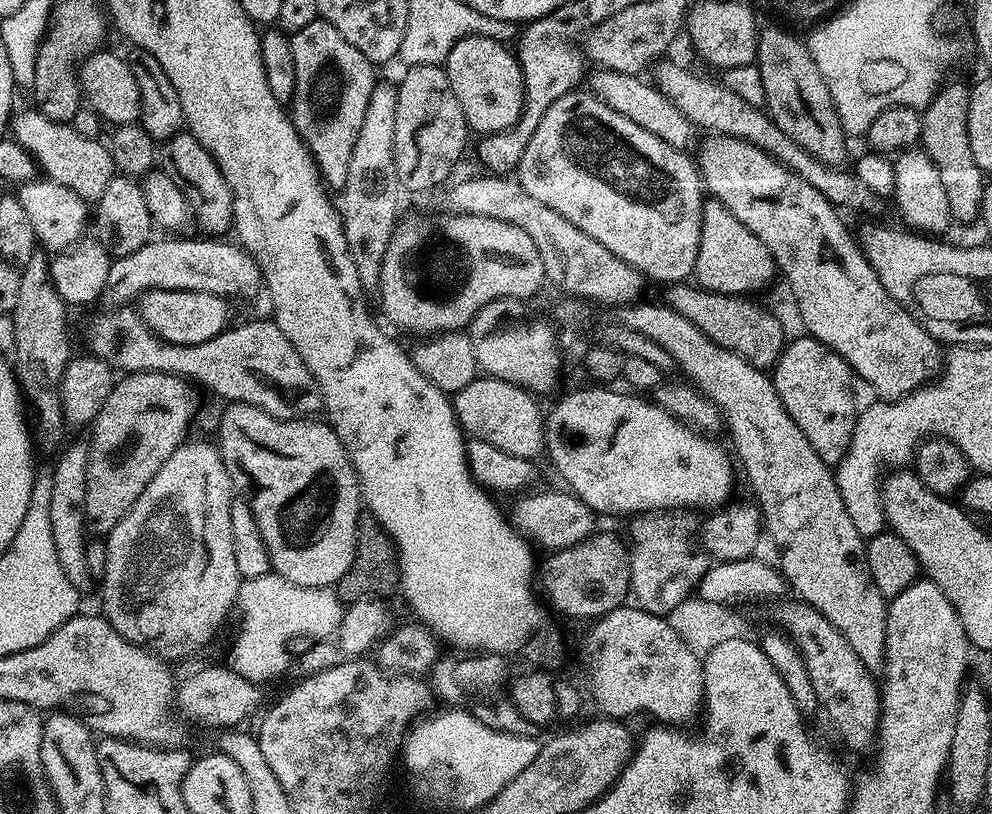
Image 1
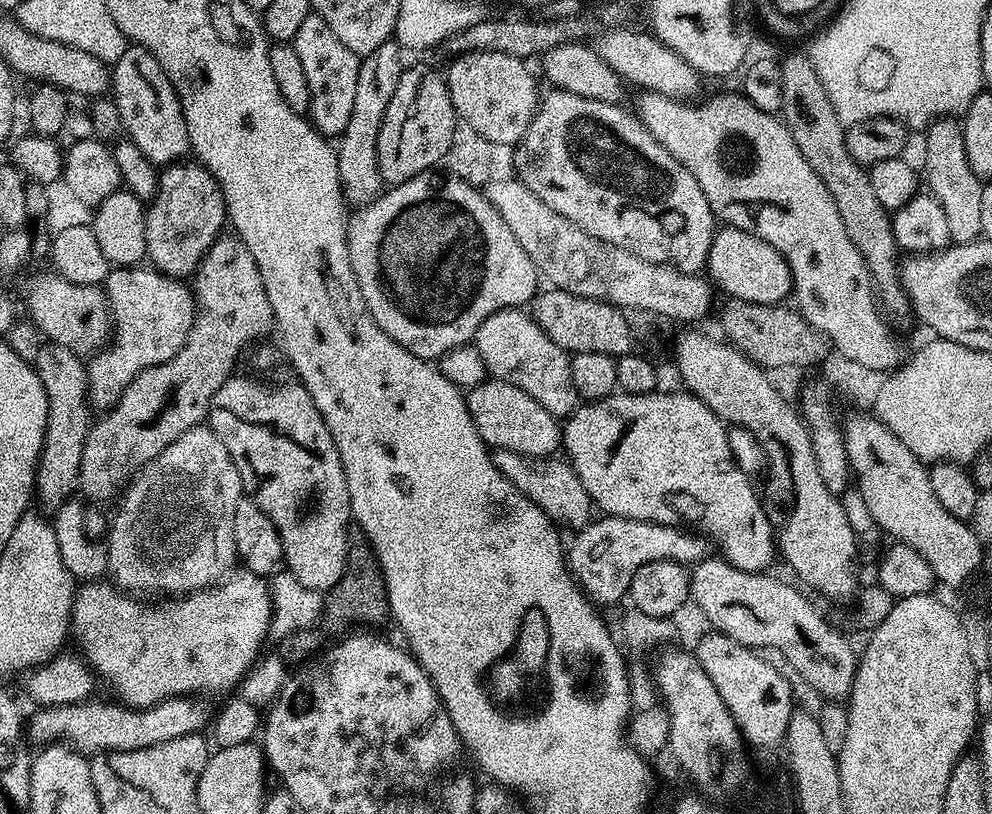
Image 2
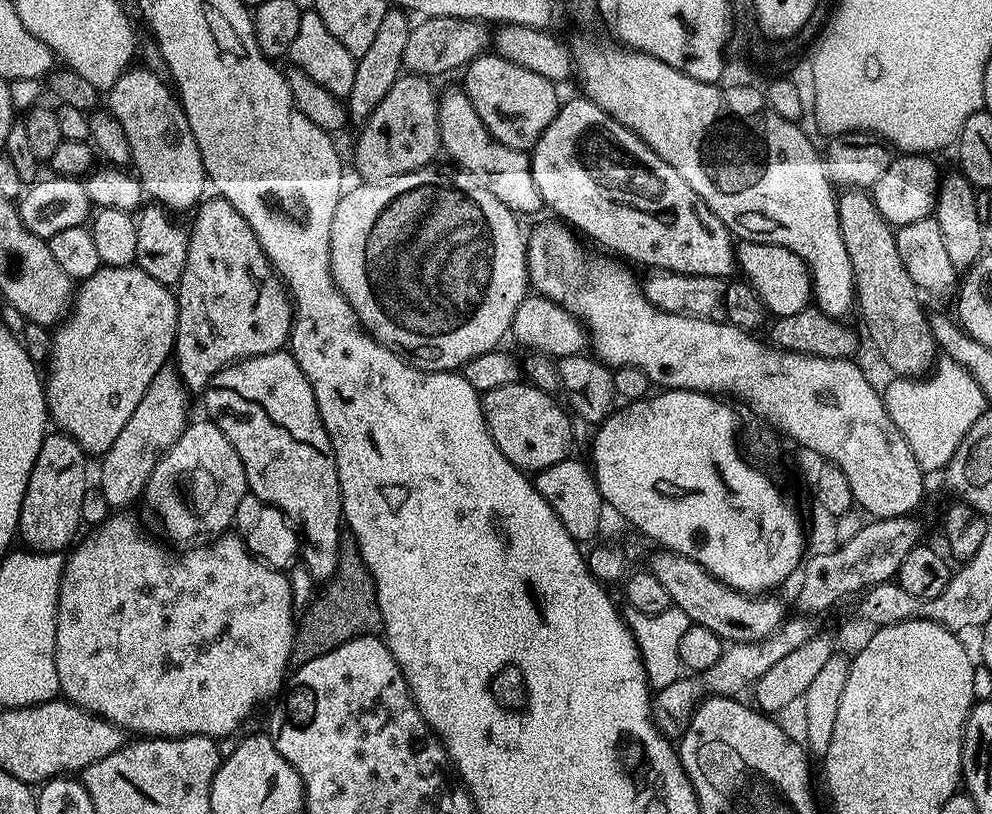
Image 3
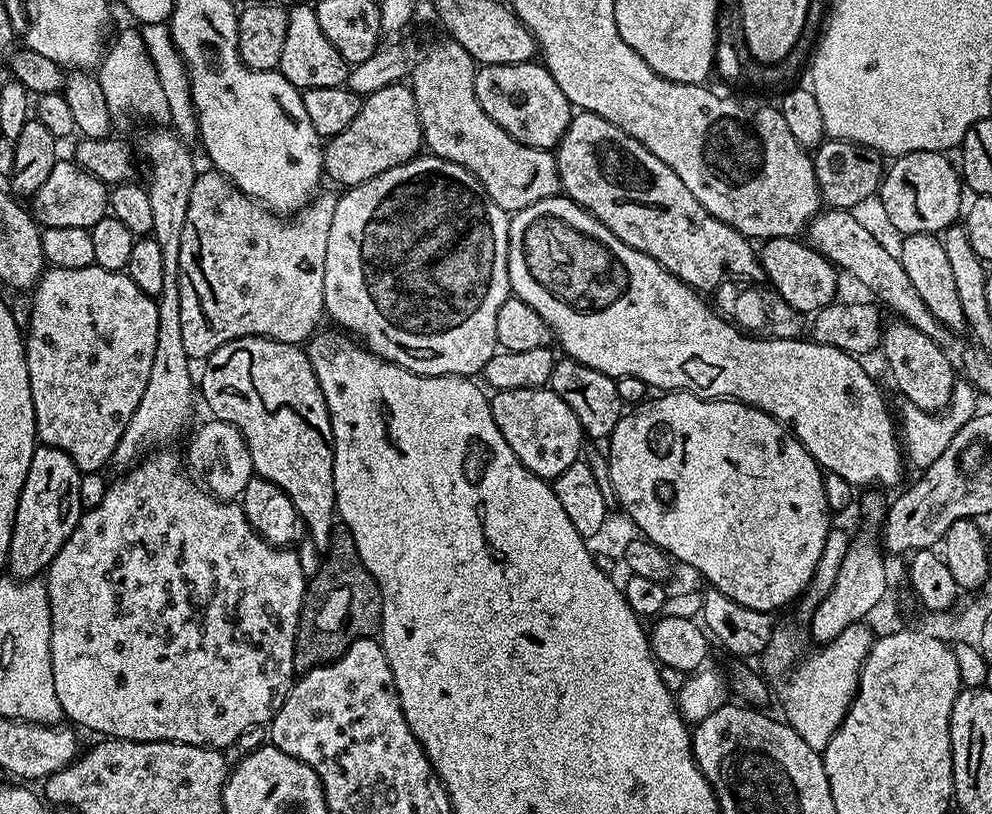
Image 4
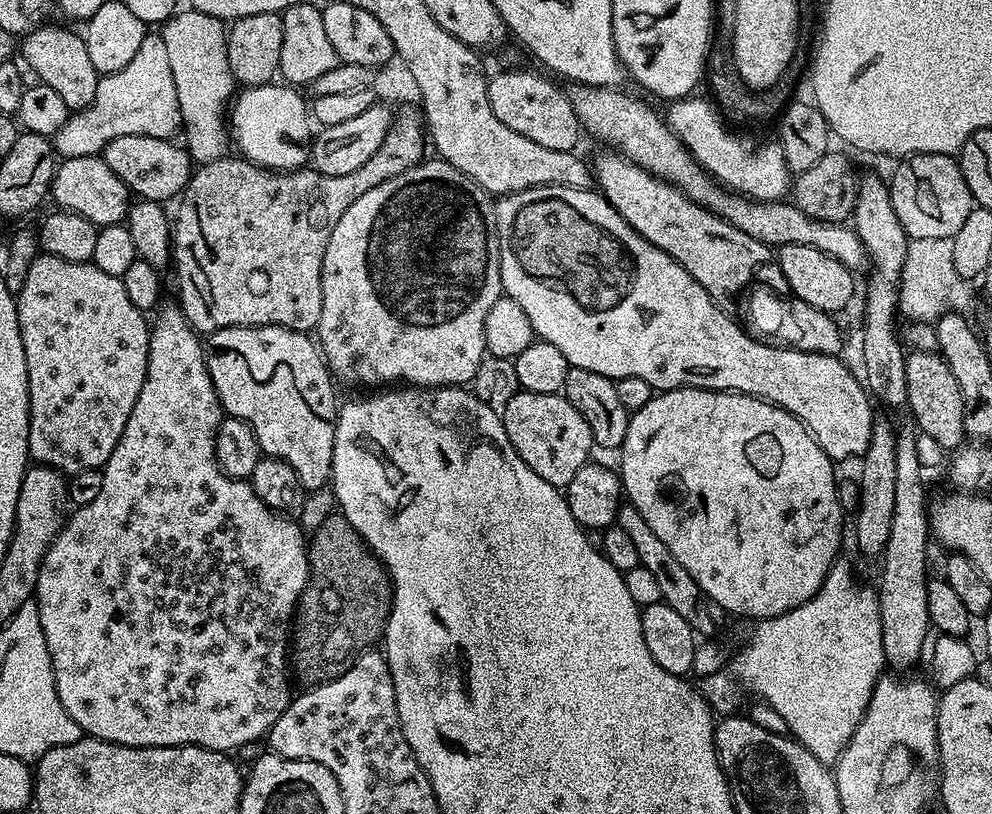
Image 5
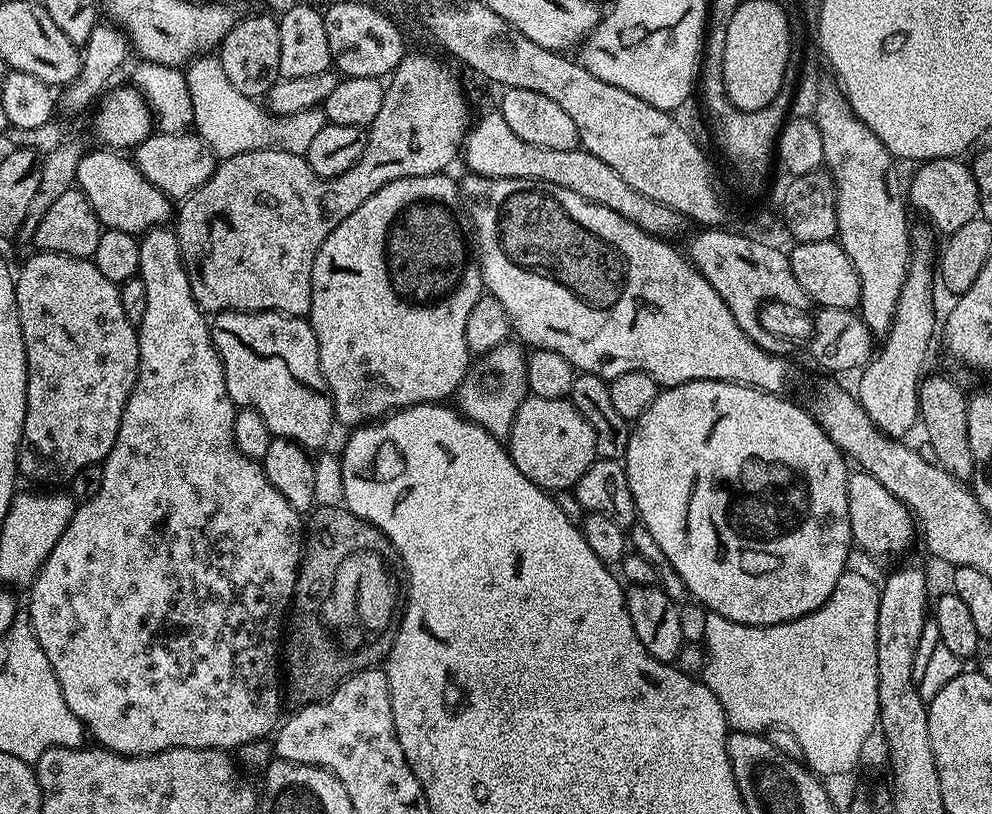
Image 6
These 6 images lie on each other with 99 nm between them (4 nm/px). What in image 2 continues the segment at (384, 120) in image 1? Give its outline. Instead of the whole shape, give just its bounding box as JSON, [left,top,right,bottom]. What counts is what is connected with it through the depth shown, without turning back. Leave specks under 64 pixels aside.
[336,42,405,206]

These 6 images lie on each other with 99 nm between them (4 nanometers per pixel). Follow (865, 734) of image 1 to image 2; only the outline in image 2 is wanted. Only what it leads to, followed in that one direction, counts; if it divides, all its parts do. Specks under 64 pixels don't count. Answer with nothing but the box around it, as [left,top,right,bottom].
[688,558,857,701]

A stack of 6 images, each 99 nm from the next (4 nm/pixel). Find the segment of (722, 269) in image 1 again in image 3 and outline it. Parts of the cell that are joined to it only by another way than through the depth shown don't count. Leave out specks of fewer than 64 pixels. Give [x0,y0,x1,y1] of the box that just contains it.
[734,240,813,317]

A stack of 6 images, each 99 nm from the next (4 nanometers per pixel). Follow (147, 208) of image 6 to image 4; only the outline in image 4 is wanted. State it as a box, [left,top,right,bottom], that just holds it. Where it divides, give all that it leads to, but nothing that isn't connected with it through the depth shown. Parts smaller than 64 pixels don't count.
[30,159,110,229]

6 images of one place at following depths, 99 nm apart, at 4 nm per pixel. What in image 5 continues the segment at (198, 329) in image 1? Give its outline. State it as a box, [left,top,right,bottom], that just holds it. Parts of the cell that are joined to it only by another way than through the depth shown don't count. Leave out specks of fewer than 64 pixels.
[16,254,150,474]

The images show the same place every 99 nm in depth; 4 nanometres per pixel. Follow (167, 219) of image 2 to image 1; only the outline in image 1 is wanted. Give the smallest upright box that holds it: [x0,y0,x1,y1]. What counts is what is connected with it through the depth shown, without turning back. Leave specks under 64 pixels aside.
[158,130,234,238]

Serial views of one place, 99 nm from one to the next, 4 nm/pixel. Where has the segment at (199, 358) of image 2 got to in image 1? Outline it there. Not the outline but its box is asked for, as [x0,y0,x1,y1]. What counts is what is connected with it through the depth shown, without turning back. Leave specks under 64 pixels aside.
[86,372,197,537]

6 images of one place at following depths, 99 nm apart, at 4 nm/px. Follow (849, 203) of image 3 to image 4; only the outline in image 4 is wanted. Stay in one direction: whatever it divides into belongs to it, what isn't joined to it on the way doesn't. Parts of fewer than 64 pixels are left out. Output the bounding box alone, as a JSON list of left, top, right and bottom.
[882,318,958,413]

